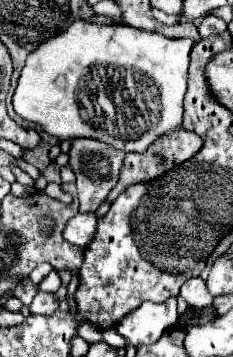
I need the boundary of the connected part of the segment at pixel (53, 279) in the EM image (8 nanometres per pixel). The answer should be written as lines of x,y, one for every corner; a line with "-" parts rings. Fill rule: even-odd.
52,269
52,271
42,279
42,283
40,283
38,287
40,287
40,291
44,291
44,293
56,293
56,291
60,289
60,285
62,285
60,275
58,275
56,269

